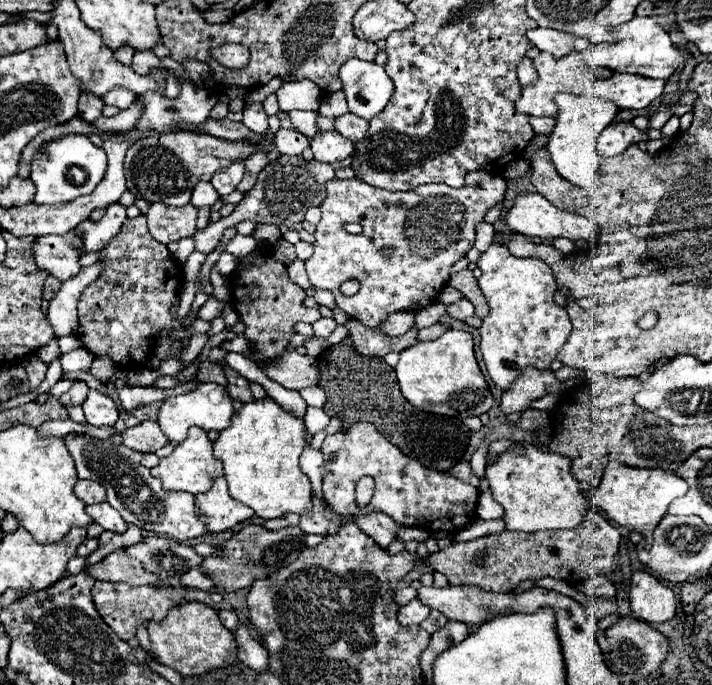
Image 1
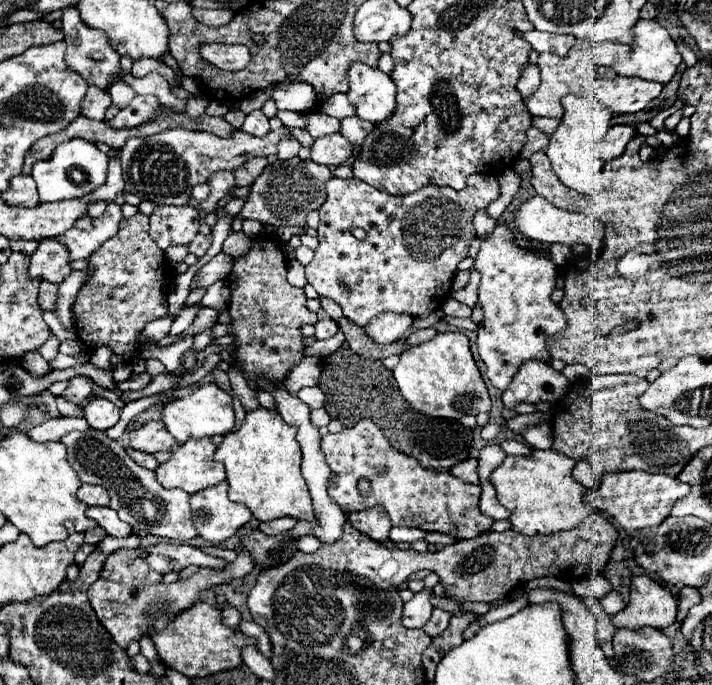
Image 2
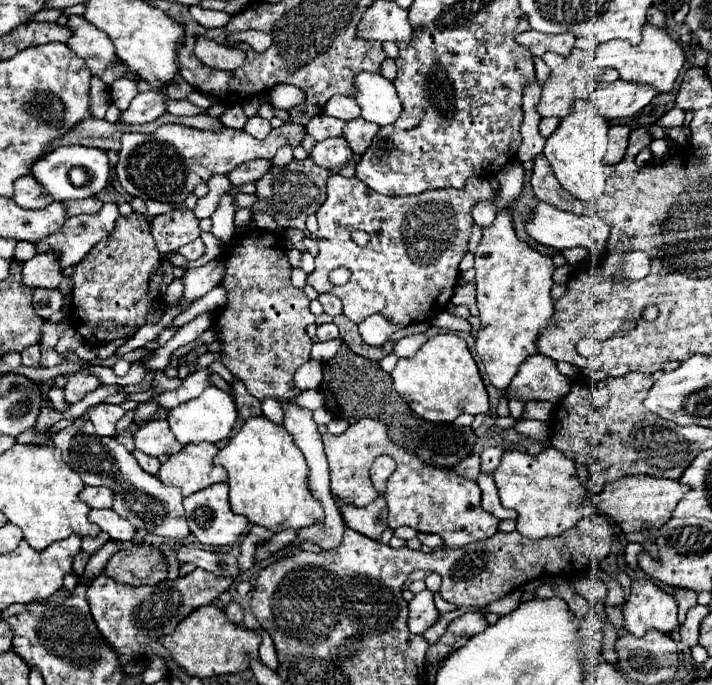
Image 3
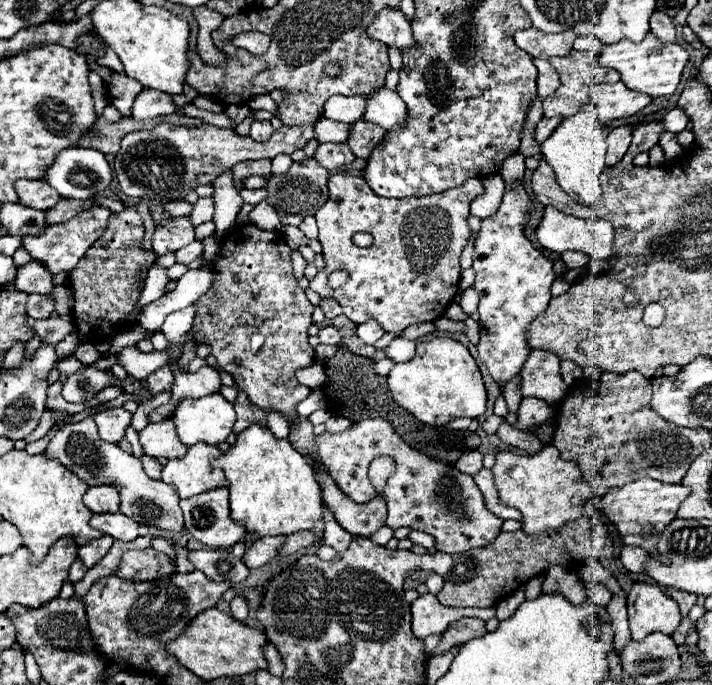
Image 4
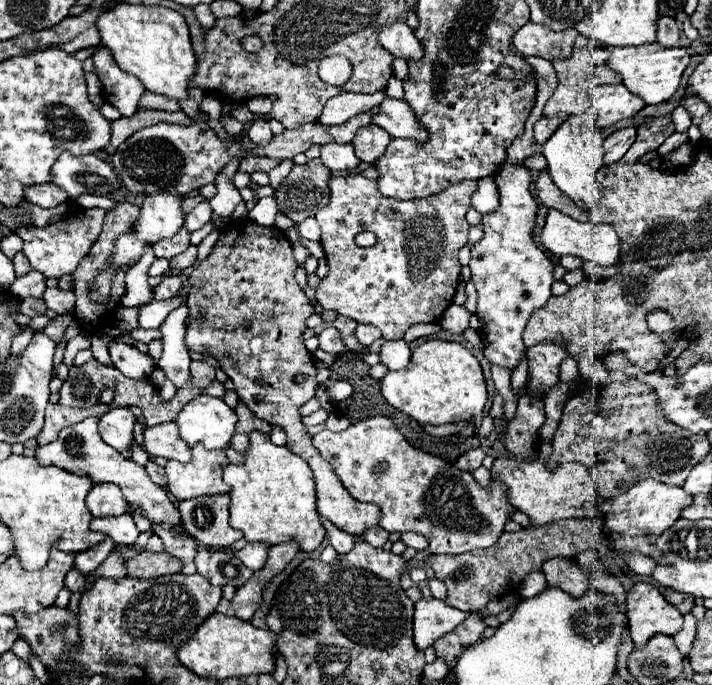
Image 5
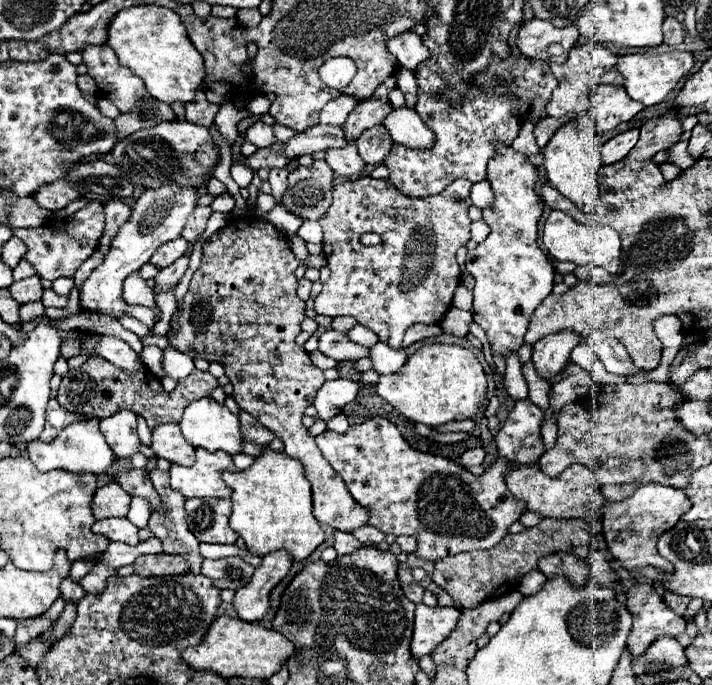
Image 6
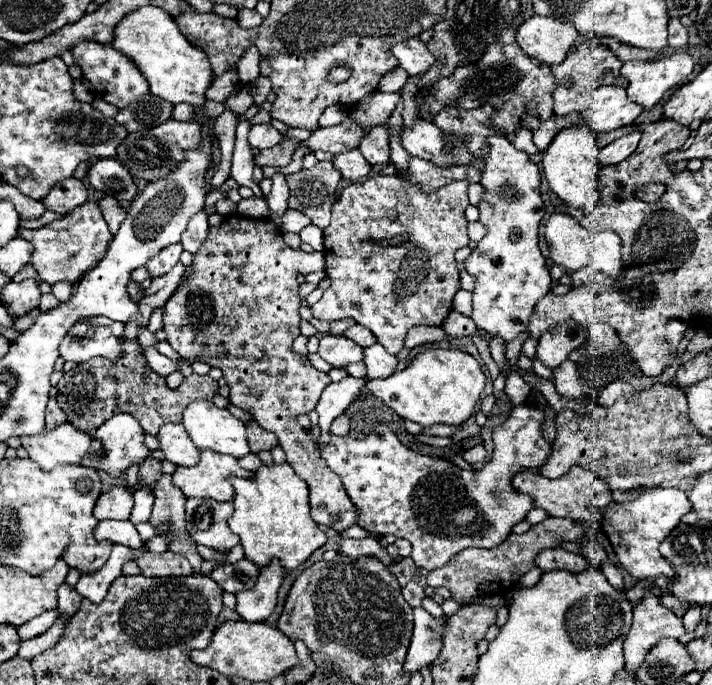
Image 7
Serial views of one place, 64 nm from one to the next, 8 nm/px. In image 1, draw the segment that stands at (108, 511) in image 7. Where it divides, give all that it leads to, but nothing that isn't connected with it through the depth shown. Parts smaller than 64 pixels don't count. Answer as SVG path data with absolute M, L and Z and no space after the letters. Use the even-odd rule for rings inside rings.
M78 480L74 486L74 494L84 502L84 504L94 504L94 502L104 502L106 492L96 484L94 480Z

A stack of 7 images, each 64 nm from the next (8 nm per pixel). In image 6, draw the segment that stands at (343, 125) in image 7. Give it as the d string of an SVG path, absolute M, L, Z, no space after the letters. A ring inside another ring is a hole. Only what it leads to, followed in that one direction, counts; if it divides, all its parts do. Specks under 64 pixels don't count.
M316 124L312 128L306 128L304 132L292 136L282 144L284 154L292 160L302 154L312 154L316 150L326 150L326 148L342 148L348 144L344 140L344 132L340 126L322 126Z

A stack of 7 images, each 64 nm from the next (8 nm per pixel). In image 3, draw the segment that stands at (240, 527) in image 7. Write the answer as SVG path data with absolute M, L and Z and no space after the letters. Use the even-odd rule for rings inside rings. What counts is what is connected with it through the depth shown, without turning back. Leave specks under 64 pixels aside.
M264 414L250 416L242 430L228 440L228 444L216 454L216 464L224 466L228 472L228 484L230 484L230 506L236 514L244 514L250 522L266 526L270 530L276 528L304 528L312 526L318 520L324 520L324 510L318 500L312 498L308 484L306 484L306 460L300 452L300 448L294 444L292 434L284 430L284 424L276 424L268 420Z

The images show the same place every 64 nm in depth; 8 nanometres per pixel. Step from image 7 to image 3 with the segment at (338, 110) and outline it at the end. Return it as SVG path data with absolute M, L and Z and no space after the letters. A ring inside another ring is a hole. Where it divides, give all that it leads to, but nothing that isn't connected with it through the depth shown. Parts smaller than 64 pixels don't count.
M338 94L326 102L324 114L348 122L348 120L354 120L356 116L360 116L360 106L356 104L356 100L352 96L340 96Z

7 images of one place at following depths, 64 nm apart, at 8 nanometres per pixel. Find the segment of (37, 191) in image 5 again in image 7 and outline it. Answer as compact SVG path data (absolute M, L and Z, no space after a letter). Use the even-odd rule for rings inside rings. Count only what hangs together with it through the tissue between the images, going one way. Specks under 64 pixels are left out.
M66 178L62 180L58 186L54 186L48 196L44 196L42 204L46 210L54 210L60 214L66 214L70 210L74 210L76 206L86 202L86 186L82 180L78 178Z

